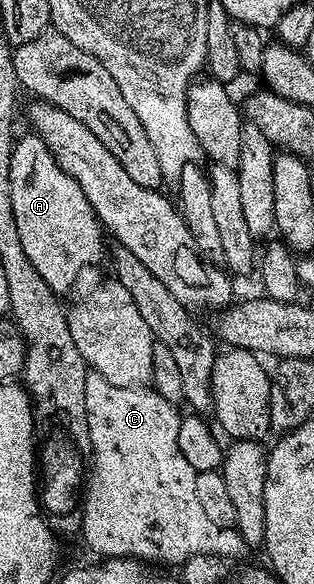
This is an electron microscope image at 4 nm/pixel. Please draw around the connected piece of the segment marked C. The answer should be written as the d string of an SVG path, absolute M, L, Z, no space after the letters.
M87 372L84 389L84 407L85 417L88 420L88 431L90 441L90 453L94 459L94 477L86 485L86 492L82 501L82 537L85 545L96 555L97 558L125 558L135 557L146 559L156 559L166 563L181 564L190 559L193 555L208 555L224 559L240 559L247 554L251 554L252 548L248 545L243 535L234 527L224 527L213 524L205 515L205 510L201 508L200 501L197 500L196 494L196 477L197 472L192 469L192 465L185 460L184 455L179 449L177 434L179 433L181 412L179 408L167 402L159 396L154 390L146 387L124 387L112 385L101 377L97 372Z

